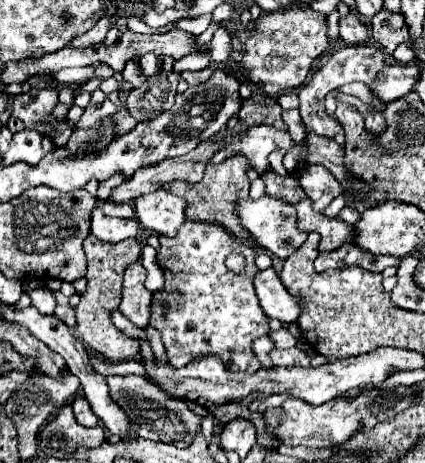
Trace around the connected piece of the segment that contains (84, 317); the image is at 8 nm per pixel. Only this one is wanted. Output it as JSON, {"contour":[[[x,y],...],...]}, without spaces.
{"contour":[[[89,234],[83,242],[83,250],[87,254],[87,276],[85,276],[87,290],[81,296],[79,306],[75,308],[77,322],[79,322],[79,336],[91,350],[99,352],[103,358],[107,358],[113,364],[133,360],[139,354],[139,344],[113,326],[111,310],[115,310],[119,306],[123,272],[131,262],[135,262],[139,258],[141,246],[135,238],[127,238],[117,244],[111,244],[111,242],[101,242],[93,234]]]}

